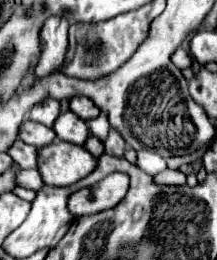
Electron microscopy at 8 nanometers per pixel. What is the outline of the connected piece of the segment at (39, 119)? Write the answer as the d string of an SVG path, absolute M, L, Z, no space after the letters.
M44 99L44 101L40 101L38 105L32 107L28 119L36 121L36 123L42 123L46 127L52 127L58 113L60 113L60 103L56 99Z

